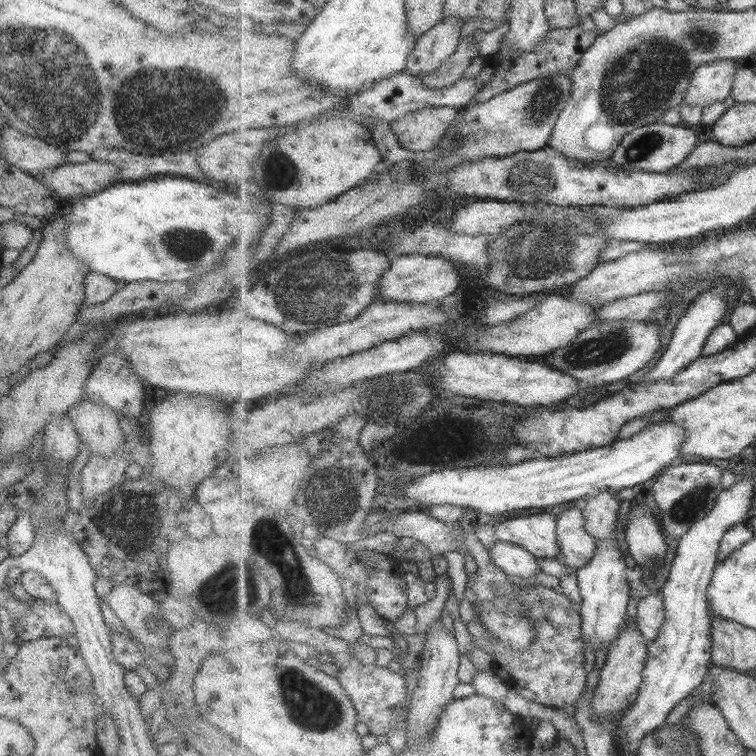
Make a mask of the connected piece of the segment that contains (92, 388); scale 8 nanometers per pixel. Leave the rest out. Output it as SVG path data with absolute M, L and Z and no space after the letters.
M104 355L99 358L99 362L92 366L89 377L85 379L85 397L89 397L94 403L98 405L108 406L121 416L137 416L144 411L143 385L135 372L131 370L129 362L119 355Z

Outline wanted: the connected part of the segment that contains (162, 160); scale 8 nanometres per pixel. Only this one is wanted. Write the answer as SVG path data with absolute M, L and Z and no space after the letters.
M96 148L89 155L93 161L108 162L116 166L116 178L122 182L135 182L139 178L159 174L181 174L187 178L205 180L203 174L197 170L193 154L189 152L185 158L181 154L144 155L120 148Z

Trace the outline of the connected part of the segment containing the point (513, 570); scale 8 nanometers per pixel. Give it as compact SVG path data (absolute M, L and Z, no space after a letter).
M499 541L488 550L492 561L506 574L532 578L541 572L536 556L522 546Z

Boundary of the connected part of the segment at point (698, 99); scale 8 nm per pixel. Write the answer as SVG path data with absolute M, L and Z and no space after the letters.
M731 58L729 60L716 60L715 62L701 65L692 74L691 84L686 90L683 103L705 108L723 102L728 96L731 97L733 81L736 77L737 71L741 67L743 67L743 64L737 66L737 64L735 64L735 59Z

